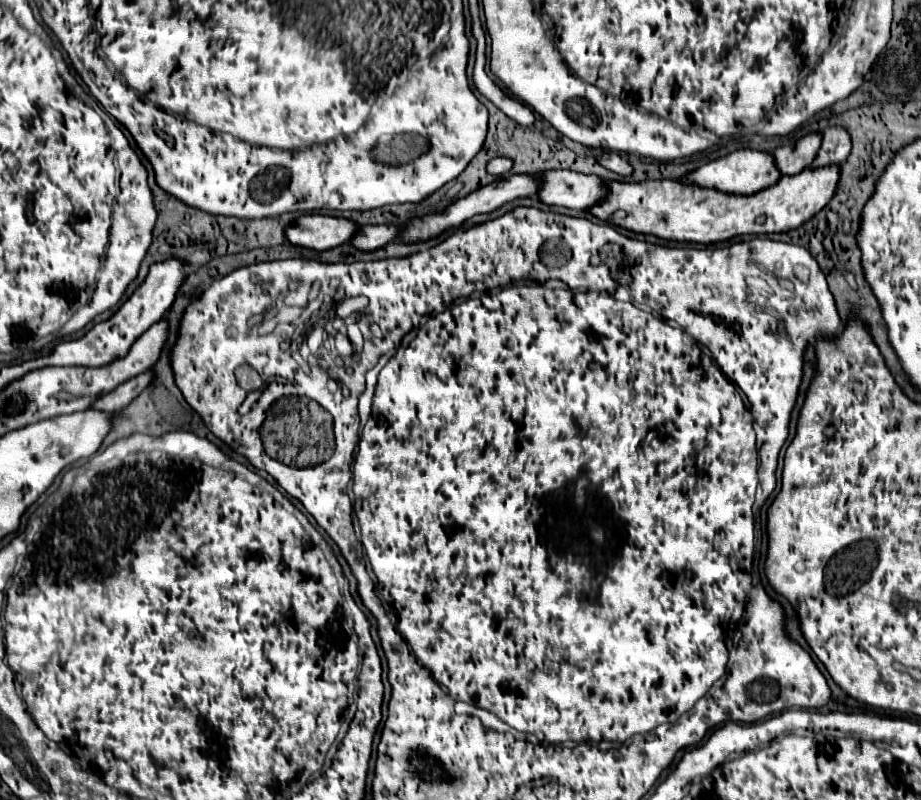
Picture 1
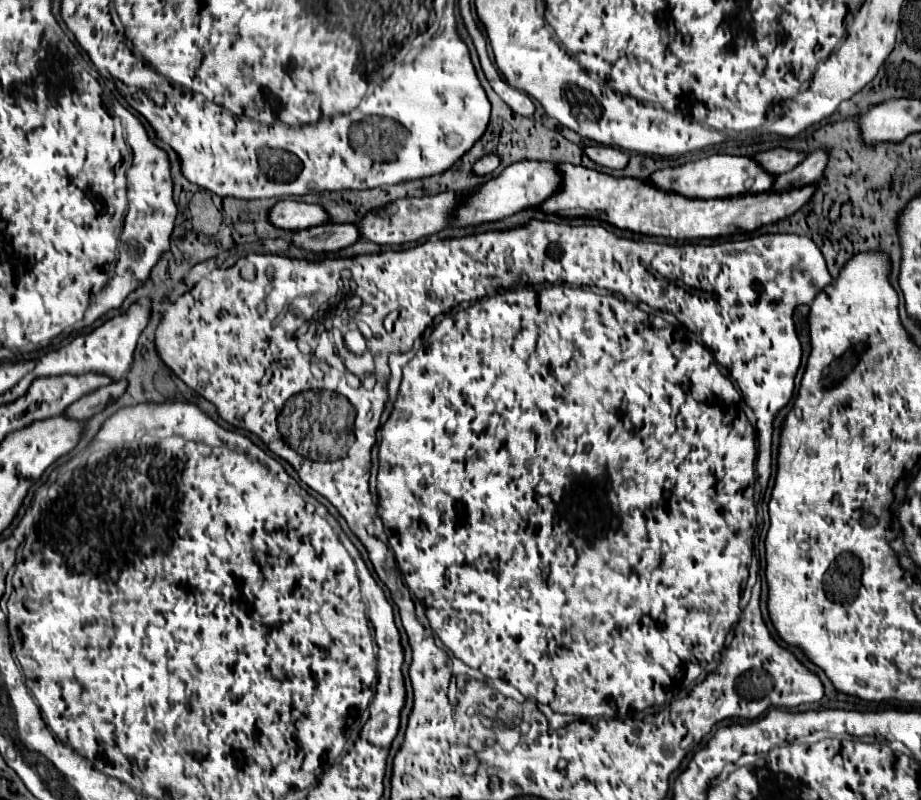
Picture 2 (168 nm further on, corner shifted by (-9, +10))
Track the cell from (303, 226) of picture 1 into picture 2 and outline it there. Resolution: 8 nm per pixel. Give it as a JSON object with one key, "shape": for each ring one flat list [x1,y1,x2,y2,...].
{"shape":[[280,200,270,208,268,220,276,228,284,228,292,232,300,228,320,226,320,224,326,224,326,212,322,212,320,208,322,206,296,202,296,200]]}

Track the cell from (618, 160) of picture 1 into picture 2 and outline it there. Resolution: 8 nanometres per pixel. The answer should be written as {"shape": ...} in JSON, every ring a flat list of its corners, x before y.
{"shape":[[586,146,582,148,584,154,600,164,600,166,606,166,610,170,622,170,626,164,628,164,628,156,620,150,614,150,614,148,606,148,606,146]]}

